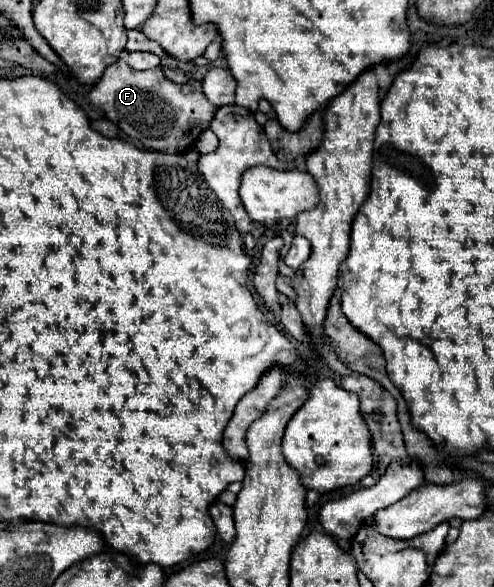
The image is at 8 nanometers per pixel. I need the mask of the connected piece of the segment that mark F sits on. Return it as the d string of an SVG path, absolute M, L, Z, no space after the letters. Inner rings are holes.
M120 58L112 66L108 66L108 70L104 70L100 80L96 80L90 90L90 102L96 104L124 134L136 138L148 150L160 152L184 152L186 148L190 148L198 140L198 136L208 128L208 122L216 112L216 106L206 100L202 84L198 80L196 84L192 80L188 84L176 84L164 76L162 66L152 70L134 70Z

